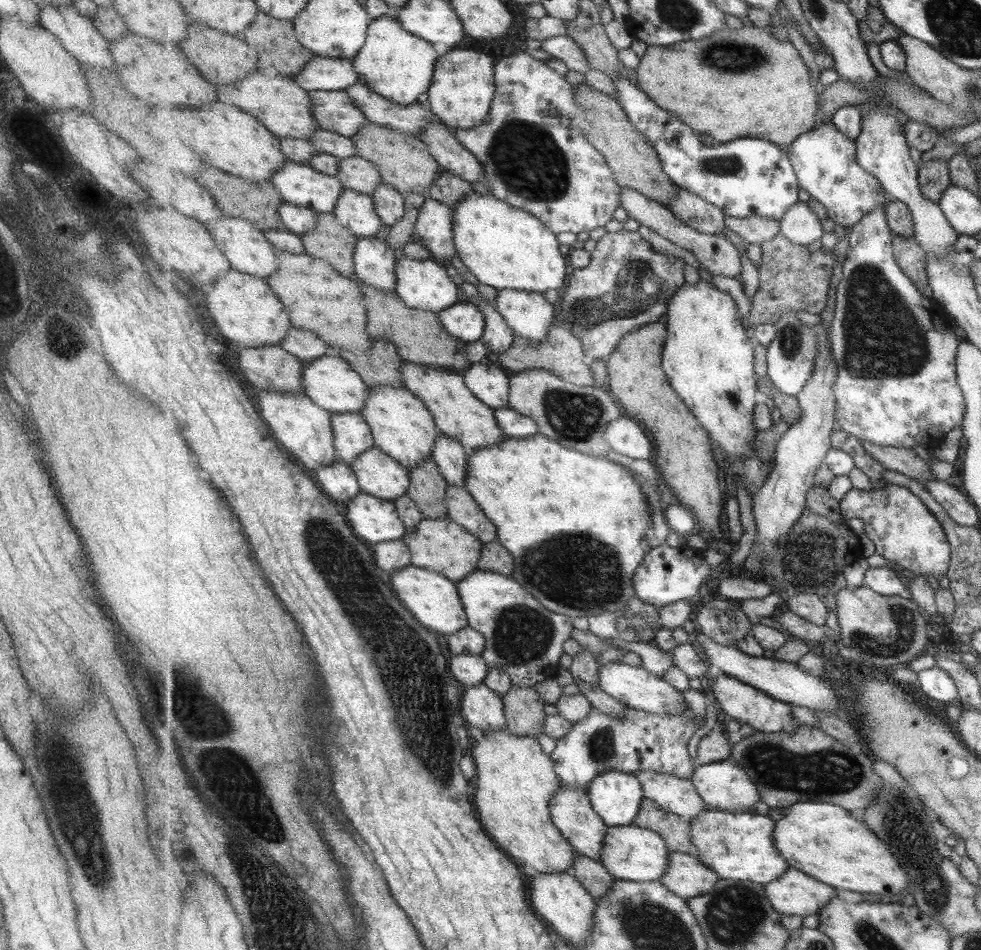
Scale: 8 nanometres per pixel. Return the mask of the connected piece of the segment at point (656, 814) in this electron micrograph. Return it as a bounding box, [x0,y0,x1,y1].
[634,800,696,854]

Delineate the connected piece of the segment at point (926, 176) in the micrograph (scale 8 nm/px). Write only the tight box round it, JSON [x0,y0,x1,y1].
[919,161,952,203]

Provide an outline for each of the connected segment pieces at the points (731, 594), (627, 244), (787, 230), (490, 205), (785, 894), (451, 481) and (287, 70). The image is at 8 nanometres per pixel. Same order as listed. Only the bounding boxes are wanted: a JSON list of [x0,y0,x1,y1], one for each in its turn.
[[718,577,775,600],[556,231,685,361],[780,202,825,246],[454,192,567,291],[765,868,836,918],[431,431,470,487],[242,10,316,77]]

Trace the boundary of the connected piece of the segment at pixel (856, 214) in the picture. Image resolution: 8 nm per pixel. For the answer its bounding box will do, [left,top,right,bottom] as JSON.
[785,120,891,229]

